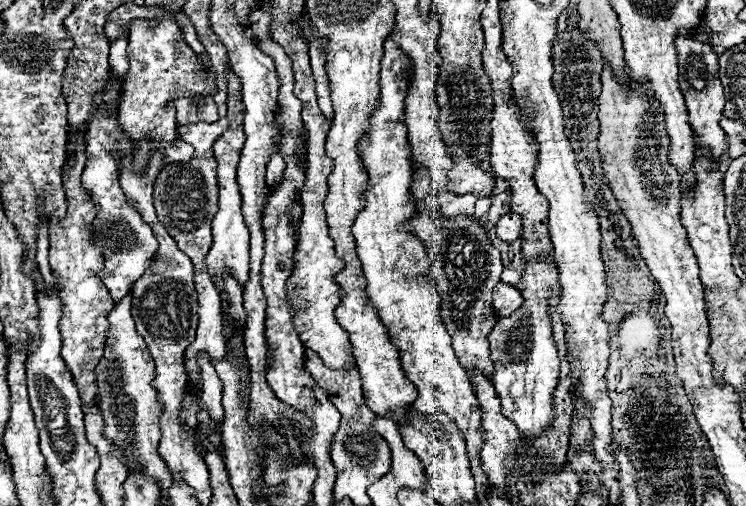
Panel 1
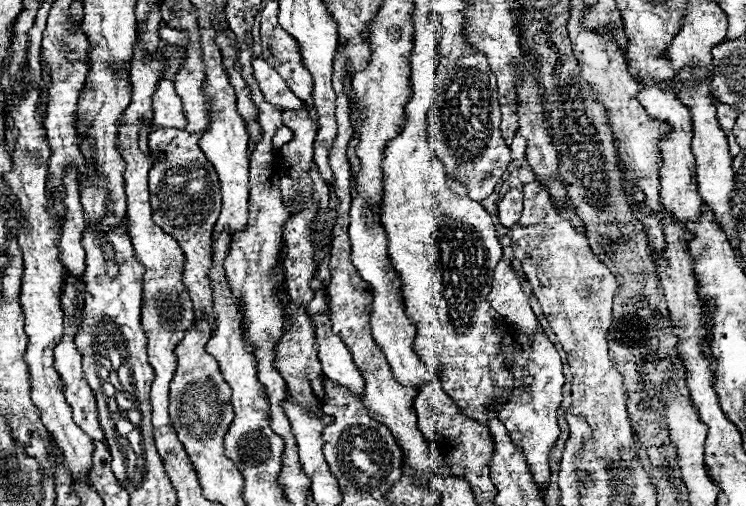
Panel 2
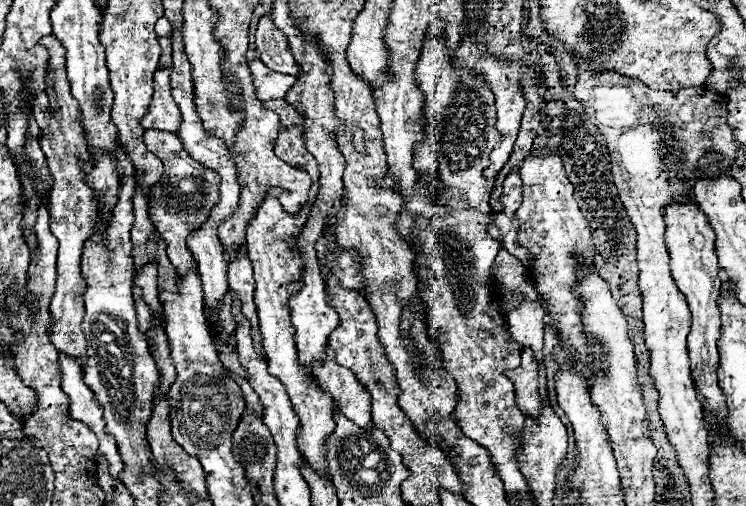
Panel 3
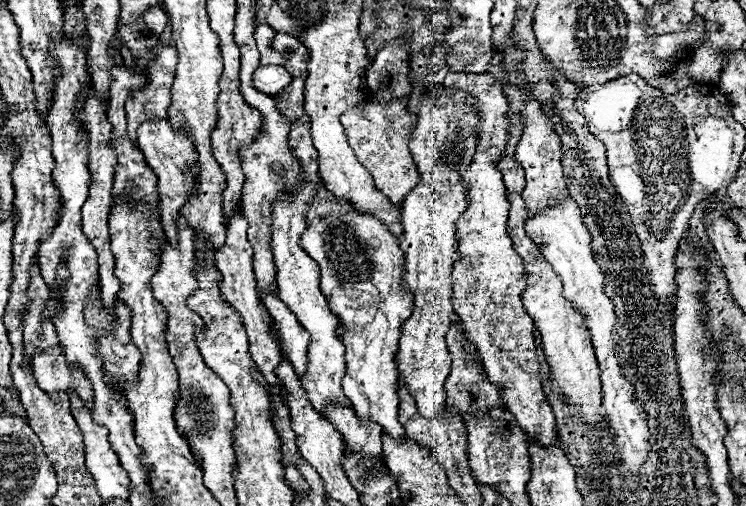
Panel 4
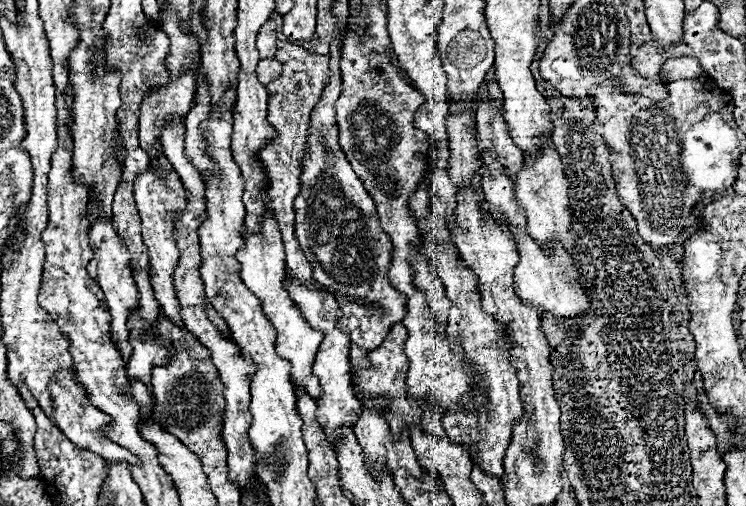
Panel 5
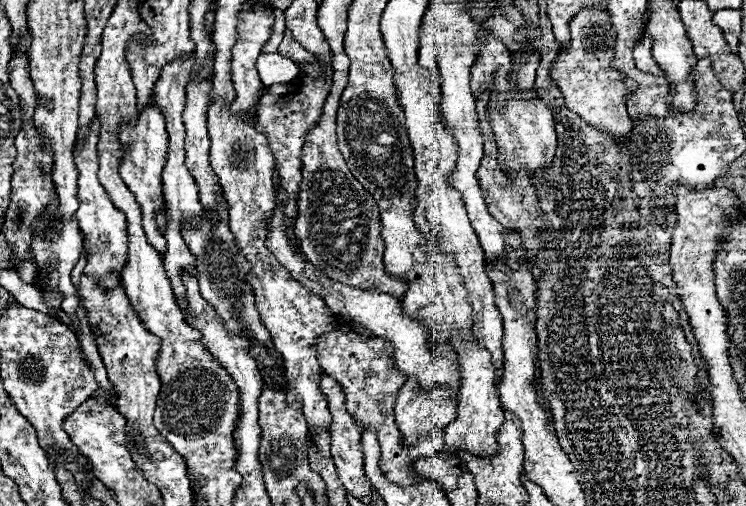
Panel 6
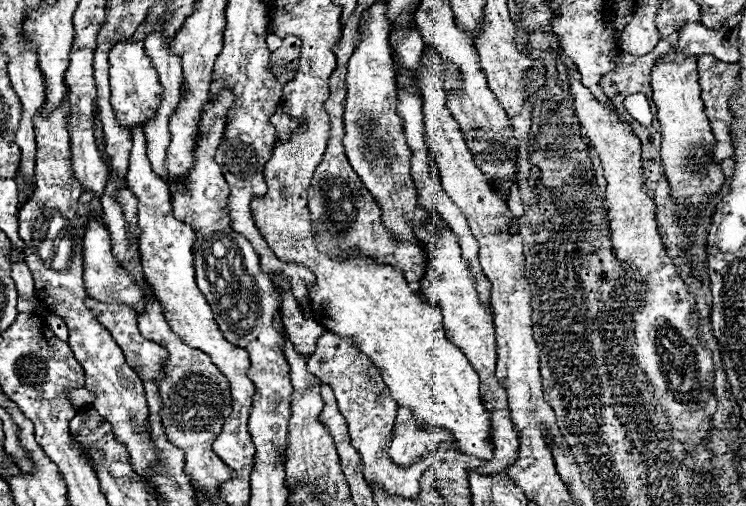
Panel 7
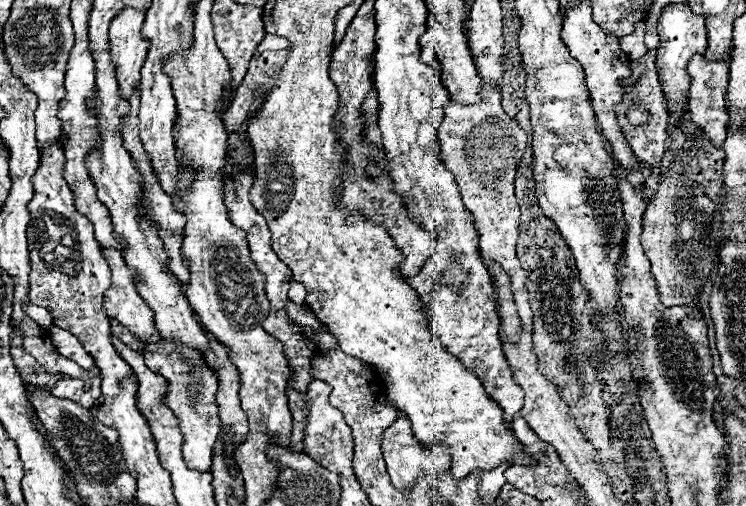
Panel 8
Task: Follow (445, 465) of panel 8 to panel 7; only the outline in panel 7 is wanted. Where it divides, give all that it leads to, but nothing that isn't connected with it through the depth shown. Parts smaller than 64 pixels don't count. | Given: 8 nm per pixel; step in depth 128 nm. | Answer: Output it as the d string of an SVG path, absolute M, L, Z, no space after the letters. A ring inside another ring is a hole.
M398 408L398 416L390 436L388 456L396 466L412 466L418 462L420 456L436 452L442 444L452 442L452 434L444 428L424 430L418 428L414 416L408 408Z

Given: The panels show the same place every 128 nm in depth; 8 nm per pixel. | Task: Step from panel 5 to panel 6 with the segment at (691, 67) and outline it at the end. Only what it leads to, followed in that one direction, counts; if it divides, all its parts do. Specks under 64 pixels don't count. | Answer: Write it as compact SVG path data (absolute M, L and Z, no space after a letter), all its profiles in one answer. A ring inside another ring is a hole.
M650 10L644 12L644 28L642 28L642 36L636 40L636 46L634 46L634 60L636 60L636 66L644 72L652 72L656 76L664 76L660 66L654 62L652 58L651 48L653 45L653 40L648 36L648 20L650 20Z

